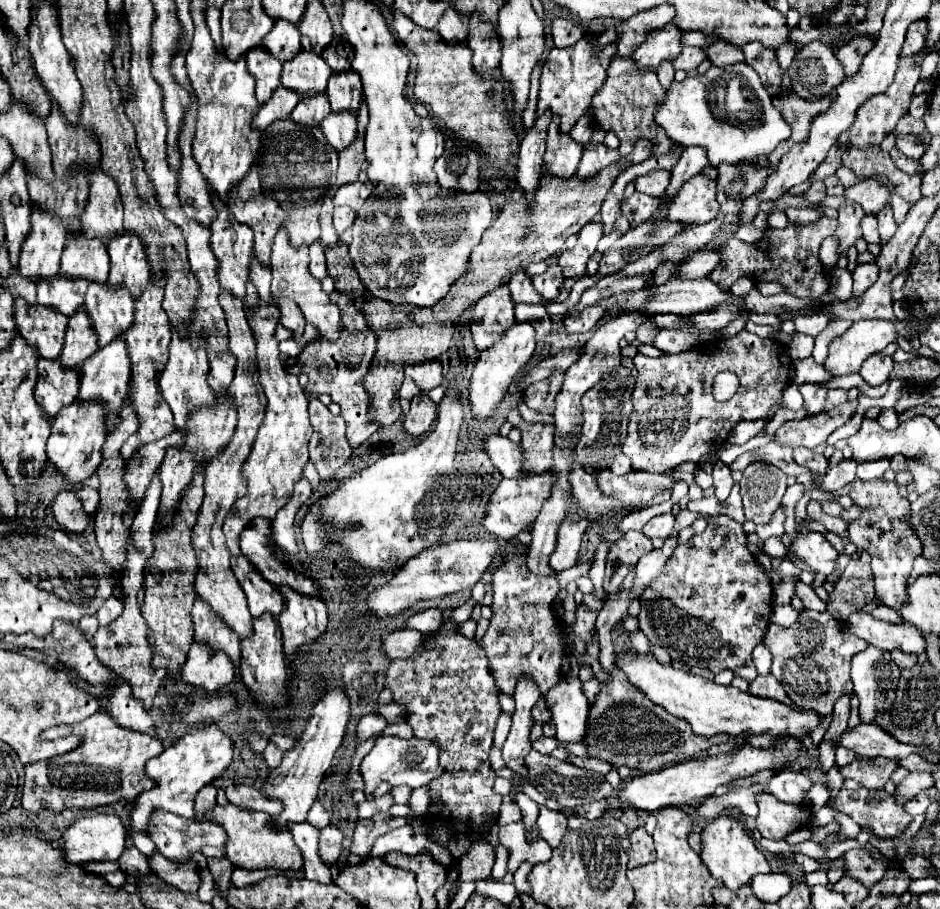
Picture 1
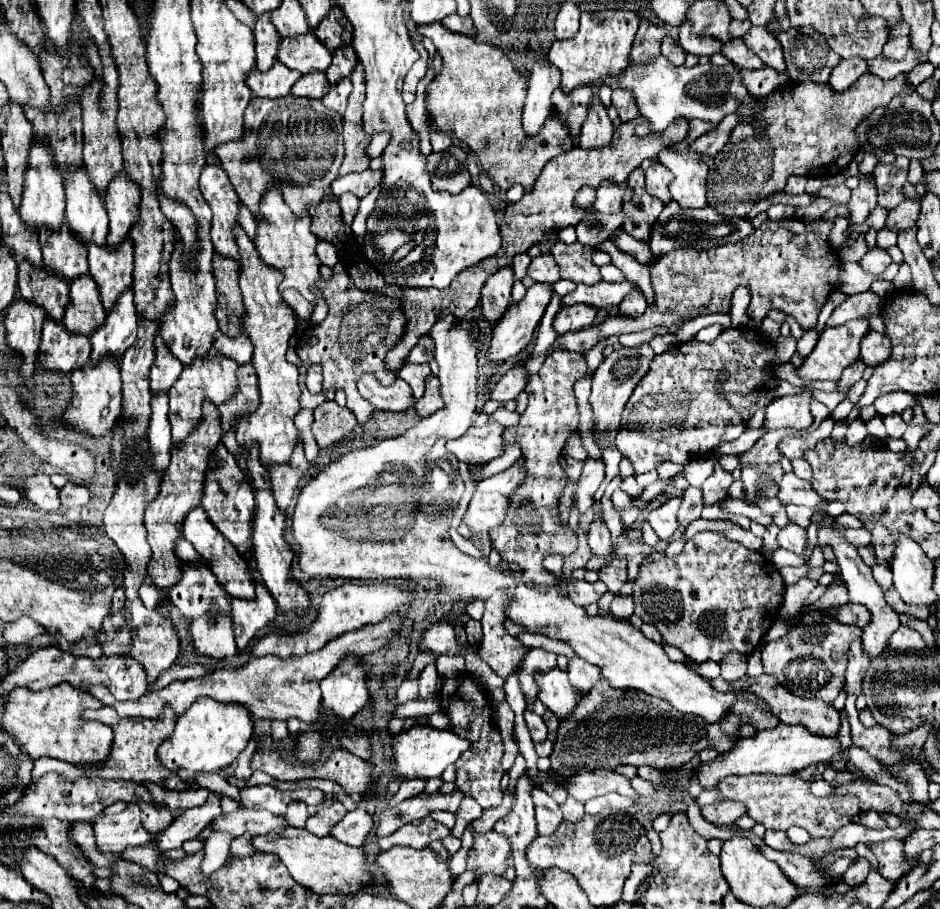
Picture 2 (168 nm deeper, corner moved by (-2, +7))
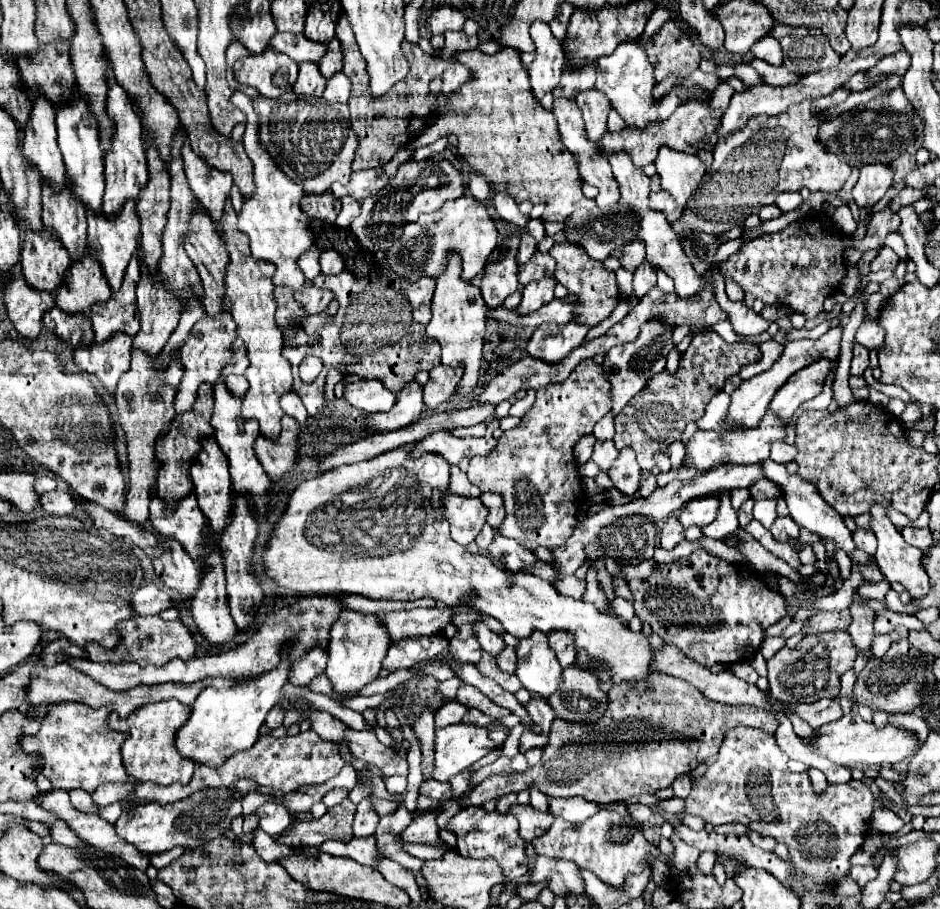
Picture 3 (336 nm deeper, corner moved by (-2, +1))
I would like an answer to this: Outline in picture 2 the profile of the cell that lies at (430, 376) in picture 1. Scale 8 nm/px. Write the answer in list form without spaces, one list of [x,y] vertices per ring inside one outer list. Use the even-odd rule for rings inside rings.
[[[404,365],[400,371],[400,377],[412,387],[414,401],[418,401],[424,395],[424,379],[430,373],[430,367],[424,365]]]

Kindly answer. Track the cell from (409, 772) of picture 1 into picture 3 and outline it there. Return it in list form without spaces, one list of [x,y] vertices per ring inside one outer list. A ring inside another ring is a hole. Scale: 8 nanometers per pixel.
[[[464,723],[436,729],[432,779],[448,781],[452,775],[482,759],[494,747],[496,743],[488,739],[486,729],[470,727]]]

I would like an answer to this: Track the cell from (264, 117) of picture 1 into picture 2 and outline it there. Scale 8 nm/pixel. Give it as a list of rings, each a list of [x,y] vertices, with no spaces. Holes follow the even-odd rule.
[[[274,61],[274,65],[262,73],[262,71],[256,71],[252,69],[246,77],[246,85],[252,89],[252,95],[254,97],[282,97],[282,95],[288,95],[292,85],[302,77],[302,73],[294,71],[294,69],[288,69],[284,67],[282,63]]]

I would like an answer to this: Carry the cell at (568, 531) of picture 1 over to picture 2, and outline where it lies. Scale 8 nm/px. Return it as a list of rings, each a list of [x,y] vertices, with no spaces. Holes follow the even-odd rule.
[[[586,459],[586,465],[582,469],[582,475],[580,475],[580,487],[578,487],[578,495],[576,495],[576,507],[580,511],[580,515],[584,515],[592,505],[592,495],[598,491],[598,487],[602,485],[604,481],[604,475],[606,475],[606,465],[604,465],[604,459]]]

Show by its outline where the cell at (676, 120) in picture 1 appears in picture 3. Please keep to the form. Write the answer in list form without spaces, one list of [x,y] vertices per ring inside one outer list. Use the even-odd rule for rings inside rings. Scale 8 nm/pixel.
[[[622,43],[618,45],[618,49],[608,55],[608,57],[600,57],[596,61],[596,71],[598,71],[598,79],[596,79],[596,89],[602,91],[612,107],[624,117],[626,125],[634,125],[634,127],[646,127],[650,123],[658,123],[664,121],[672,115],[672,111],[680,105],[684,105],[686,101],[690,101],[690,97],[694,97],[696,101],[710,101],[710,91],[692,85],[692,87],[684,87],[684,85],[674,85],[670,93],[662,95],[660,99],[654,99],[652,91],[656,87],[656,79],[654,79],[654,65],[650,65],[646,51],[638,45],[638,43]]]

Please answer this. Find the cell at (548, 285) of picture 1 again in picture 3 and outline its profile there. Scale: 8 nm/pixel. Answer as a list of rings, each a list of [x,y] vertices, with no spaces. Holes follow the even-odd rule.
[[[536,251],[532,255],[532,259],[520,269],[518,281],[522,285],[526,285],[530,281],[540,281],[542,277],[552,277],[554,275],[554,267],[556,267],[556,263],[554,263],[554,259],[548,253]]]

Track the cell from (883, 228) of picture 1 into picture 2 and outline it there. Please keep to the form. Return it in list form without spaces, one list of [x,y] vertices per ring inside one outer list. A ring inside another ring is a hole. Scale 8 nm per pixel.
[[[896,157],[894,163],[878,163],[874,167],[880,207],[894,209],[904,201],[902,189],[908,183],[908,163],[910,159]]]

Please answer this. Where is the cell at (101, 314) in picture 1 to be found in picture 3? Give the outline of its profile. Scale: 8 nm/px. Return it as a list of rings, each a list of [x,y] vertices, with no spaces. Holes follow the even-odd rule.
[[[128,201],[126,207],[120,211],[120,215],[114,217],[114,221],[108,221],[106,217],[94,217],[92,213],[88,215],[88,251],[90,251],[92,259],[100,263],[102,273],[114,293],[120,289],[124,273],[126,273],[126,265],[128,265],[130,257],[134,255],[134,251],[138,249],[140,221],[134,213],[134,205],[136,205],[136,201]]]

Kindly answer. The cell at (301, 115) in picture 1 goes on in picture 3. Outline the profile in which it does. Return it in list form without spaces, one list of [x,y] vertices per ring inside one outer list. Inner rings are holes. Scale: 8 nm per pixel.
[[[302,63],[300,73],[298,73],[298,81],[292,87],[294,93],[320,97],[324,87],[326,87],[326,79],[322,77],[322,73],[318,73],[318,65],[316,63]]]

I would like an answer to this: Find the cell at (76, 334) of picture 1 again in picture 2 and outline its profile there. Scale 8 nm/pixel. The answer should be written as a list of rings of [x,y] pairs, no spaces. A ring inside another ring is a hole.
[[[78,275],[70,281],[70,303],[66,305],[64,325],[72,333],[90,335],[106,319],[106,311],[100,301],[98,285],[90,275]]]

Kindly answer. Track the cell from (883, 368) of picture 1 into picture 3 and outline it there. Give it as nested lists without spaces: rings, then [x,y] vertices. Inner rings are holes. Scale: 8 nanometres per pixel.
[[[870,321],[870,323],[862,323],[856,331],[856,343],[864,345],[866,349],[882,349],[882,341],[884,341],[884,333],[882,329],[878,327],[876,321]]]

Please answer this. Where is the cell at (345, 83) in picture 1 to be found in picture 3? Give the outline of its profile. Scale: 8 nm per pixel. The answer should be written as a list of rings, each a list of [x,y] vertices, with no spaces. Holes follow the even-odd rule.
[[[336,39],[336,41],[330,41],[328,43],[328,51],[326,51],[326,55],[320,59],[320,63],[318,63],[318,67],[320,67],[320,73],[326,77],[326,79],[330,79],[330,77],[334,77],[334,73],[340,73],[342,71],[342,47],[340,47],[340,41]]]

